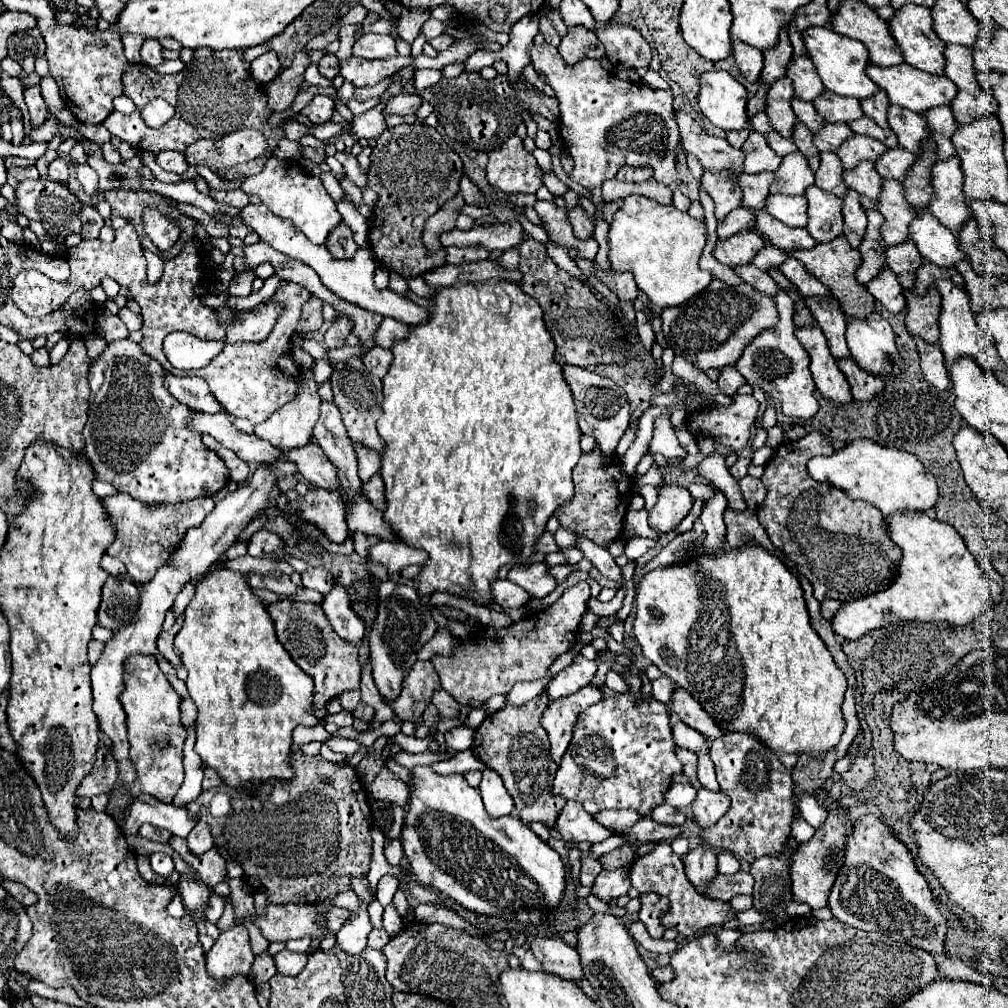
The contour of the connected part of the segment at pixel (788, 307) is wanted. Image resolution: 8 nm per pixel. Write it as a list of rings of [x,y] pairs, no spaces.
[[[779,291],[773,299],[779,311],[779,325],[775,329],[769,329],[767,333],[761,333],[751,345],[747,345],[741,359],[735,363],[735,369],[747,379],[749,385],[761,387],[769,397],[781,401],[783,415],[811,419],[817,413],[819,403],[813,395],[815,383],[809,371],[809,355],[795,337],[797,327],[793,323],[793,301],[785,291]]]

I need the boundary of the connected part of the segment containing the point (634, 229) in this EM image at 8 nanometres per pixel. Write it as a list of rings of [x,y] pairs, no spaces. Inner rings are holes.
[[[629,195],[623,201],[621,209],[615,213],[609,229],[609,263],[617,271],[631,271],[637,281],[637,287],[647,293],[653,305],[659,305],[663,309],[675,307],[683,305],[693,295],[701,293],[713,279],[709,271],[701,271],[697,265],[705,247],[705,239],[707,239],[705,221],[693,219],[673,205],[661,205],[655,199],[643,195]]]

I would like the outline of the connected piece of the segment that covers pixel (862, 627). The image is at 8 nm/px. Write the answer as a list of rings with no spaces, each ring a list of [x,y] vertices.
[[[901,513],[887,519],[891,539],[903,549],[903,559],[899,565],[899,577],[893,581],[889,589],[883,593],[875,593],[871,597],[855,599],[849,603],[843,603],[841,611],[835,615],[833,631],[845,639],[861,639],[869,631],[875,631],[879,627],[885,627],[889,623],[899,621],[923,621],[923,623],[951,623],[951,625],[969,625],[973,619],[989,611],[993,605],[1001,601],[1003,595],[1003,579],[999,573],[995,573],[995,579],[987,577],[975,557],[969,553],[965,541],[961,535],[947,523],[941,523],[937,519],[931,519],[923,513]]]

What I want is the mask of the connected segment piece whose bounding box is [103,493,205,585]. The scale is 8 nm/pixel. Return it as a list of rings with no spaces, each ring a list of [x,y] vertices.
[[[117,493],[113,497],[103,499],[103,503],[117,529],[115,541],[111,543],[111,549],[107,549],[107,553],[119,557],[125,563],[131,579],[137,585],[145,585],[147,581],[151,581],[155,571],[171,559],[171,555],[183,539],[183,533],[187,533],[187,529],[193,529],[203,521],[205,509],[205,501],[201,497],[171,505],[145,505],[125,493]]]

